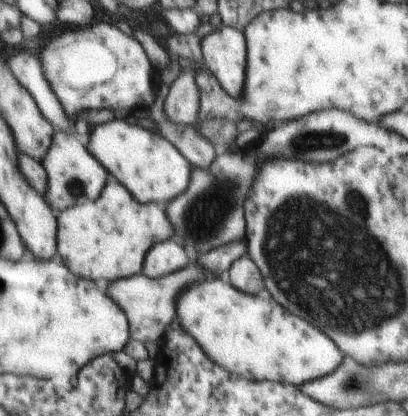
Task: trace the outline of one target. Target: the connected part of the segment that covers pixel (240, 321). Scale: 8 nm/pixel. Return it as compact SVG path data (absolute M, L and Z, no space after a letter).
M209 276L207 280L194 281L194 284L190 284L190 288L184 288L176 304L176 318L181 329L188 332L200 344L200 348L208 354L209 359L212 358L212 362L244 378L284 382L284 384L294 384L297 387L303 385L304 382L333 373L341 365L343 352L322 330L286 312L272 298L264 300L260 296L248 296L228 284L229 280L225 276L218 279Z

